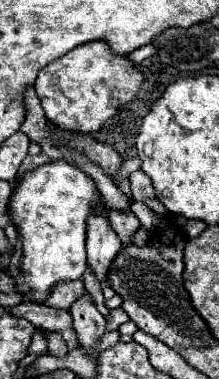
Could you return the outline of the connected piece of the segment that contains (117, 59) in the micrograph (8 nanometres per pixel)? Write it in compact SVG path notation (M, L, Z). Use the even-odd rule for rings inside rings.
M89 41L45 65L37 75L35 91L51 123L69 131L95 133L121 105L137 95L141 83L143 71L129 55L113 53L107 41Z

